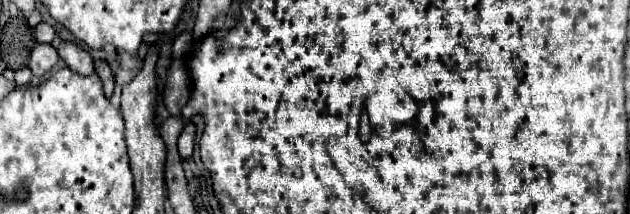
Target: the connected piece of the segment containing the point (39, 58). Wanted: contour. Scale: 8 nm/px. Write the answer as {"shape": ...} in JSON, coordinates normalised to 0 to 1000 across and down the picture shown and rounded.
{"shape":[[[59,206],[49,243],[46,318],[56,355],[68,355],[90,299],[90,280],[94,280],[94,252],[81,206]]]}

